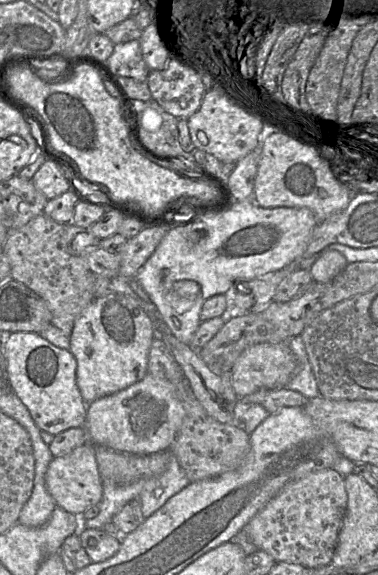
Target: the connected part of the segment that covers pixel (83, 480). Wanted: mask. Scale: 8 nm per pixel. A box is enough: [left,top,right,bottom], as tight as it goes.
[45,443,103,518]

